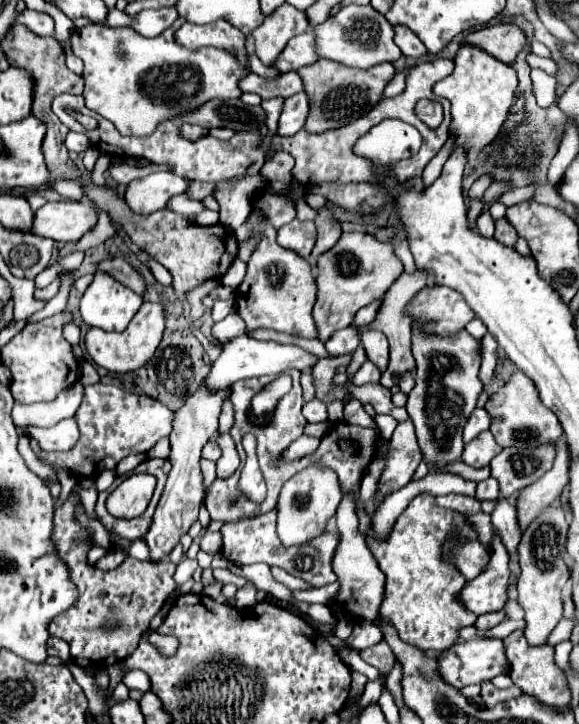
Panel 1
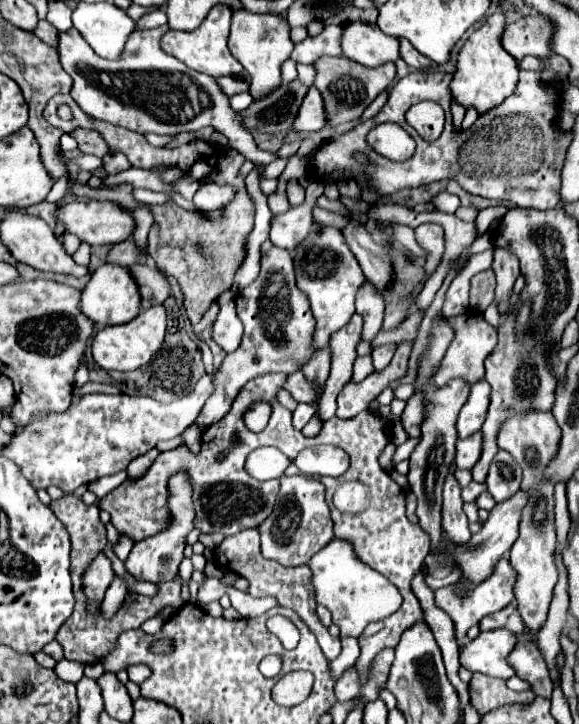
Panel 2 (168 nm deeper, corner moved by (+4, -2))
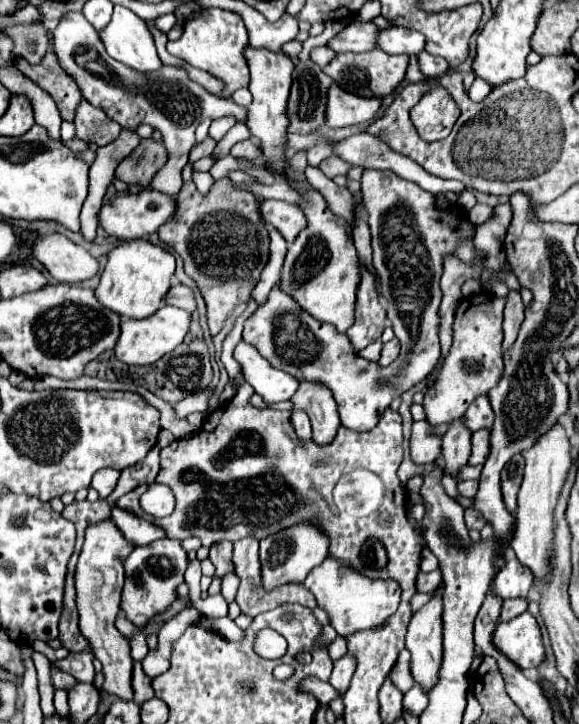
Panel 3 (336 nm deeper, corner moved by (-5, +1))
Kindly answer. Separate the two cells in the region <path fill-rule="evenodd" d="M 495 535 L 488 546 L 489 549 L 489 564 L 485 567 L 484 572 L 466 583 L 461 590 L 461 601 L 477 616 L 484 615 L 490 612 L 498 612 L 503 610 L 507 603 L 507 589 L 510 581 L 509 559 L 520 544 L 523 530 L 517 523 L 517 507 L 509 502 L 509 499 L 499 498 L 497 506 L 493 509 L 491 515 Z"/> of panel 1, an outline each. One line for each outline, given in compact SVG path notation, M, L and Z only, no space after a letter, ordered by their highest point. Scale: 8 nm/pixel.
M499 498L499 502L490 517L495 533L499 534L509 557L512 556L520 544L521 535L523 535L523 530L517 523L516 505L510 503L509 499Z
M498 533L493 536L488 549L488 566L480 576L467 582L461 590L461 601L477 616L503 610L507 603L510 557Z

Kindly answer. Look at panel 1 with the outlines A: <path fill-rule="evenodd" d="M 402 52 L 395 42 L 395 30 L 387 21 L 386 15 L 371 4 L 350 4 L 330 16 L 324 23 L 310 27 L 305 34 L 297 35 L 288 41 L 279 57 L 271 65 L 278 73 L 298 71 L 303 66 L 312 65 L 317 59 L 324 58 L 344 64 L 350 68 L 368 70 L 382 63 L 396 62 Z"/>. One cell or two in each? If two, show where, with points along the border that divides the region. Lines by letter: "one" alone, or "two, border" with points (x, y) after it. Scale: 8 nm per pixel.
A: two, border (310, 29), (314, 37), (314, 51), (318, 58)

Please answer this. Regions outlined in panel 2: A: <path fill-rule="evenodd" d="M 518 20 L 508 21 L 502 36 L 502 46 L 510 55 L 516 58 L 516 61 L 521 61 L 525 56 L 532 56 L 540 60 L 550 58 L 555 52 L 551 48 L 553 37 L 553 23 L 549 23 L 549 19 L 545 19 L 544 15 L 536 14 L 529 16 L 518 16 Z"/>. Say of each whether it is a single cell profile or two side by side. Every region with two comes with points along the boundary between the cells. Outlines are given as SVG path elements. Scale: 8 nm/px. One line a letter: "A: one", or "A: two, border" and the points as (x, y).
A: one

